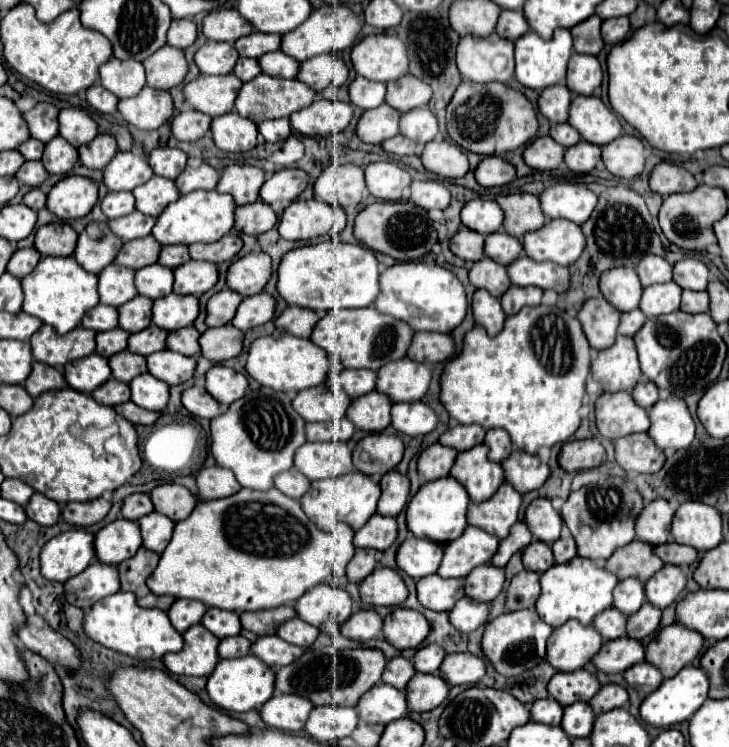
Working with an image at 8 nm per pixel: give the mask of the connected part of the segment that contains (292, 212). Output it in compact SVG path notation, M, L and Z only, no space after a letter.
M293 201L281 215L277 231L283 239L307 241L329 233L339 209L325 201Z

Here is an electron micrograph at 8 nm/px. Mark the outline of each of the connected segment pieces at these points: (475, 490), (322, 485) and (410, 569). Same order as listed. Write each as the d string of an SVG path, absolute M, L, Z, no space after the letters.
M475 445L469 451L457 453L457 459L449 473L465 487L473 503L487 501L505 481L501 465L489 461L487 451L489 449L485 445Z
M353 471L347 475L335 477L335 479L311 481L309 491L299 499L299 503L301 503L301 509L305 511L305 515L323 531L329 531L329 527L333 525L333 517L337 517L339 521L347 523L353 531L357 531L377 511L379 495L381 495L381 489L371 477L365 477L363 473Z
M409 537L401 543L397 551L397 565L413 579L433 575L443 559L443 547L429 539Z

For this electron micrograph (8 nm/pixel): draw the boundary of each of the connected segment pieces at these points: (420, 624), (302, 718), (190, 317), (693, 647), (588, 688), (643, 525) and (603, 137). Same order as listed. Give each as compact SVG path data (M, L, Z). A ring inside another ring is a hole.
M397 607L383 619L385 641L397 649L415 649L429 633L427 619L413 609Z
M273 695L261 707L261 719L267 727L279 731L301 731L313 705L297 695Z
M169 293L153 301L151 323L165 331L177 331L193 325L199 315L199 299L189 295Z
M681 623L663 627L645 647L645 661L661 671L665 679L691 665L703 647L703 637Z
M577 669L571 673L555 673L549 681L549 695L567 707L575 701L591 701L599 687L601 683L593 673Z
M655 499L643 507L635 519L637 539L649 545L661 545L671 539L671 519L673 509L665 499Z
M573 97L567 123L579 131L581 139L593 145L605 145L623 135L617 115L599 97Z

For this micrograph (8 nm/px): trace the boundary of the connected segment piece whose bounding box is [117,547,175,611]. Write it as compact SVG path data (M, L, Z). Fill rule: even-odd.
M141 547L135 553L135 557L123 561L121 565L117 565L119 581L121 581L121 591L135 593L139 607L157 607L157 609L167 611L169 605L175 599L173 597L157 597L145 585L145 579L153 573L157 563L159 563L159 555L149 551L149 549L145 549L145 547Z

